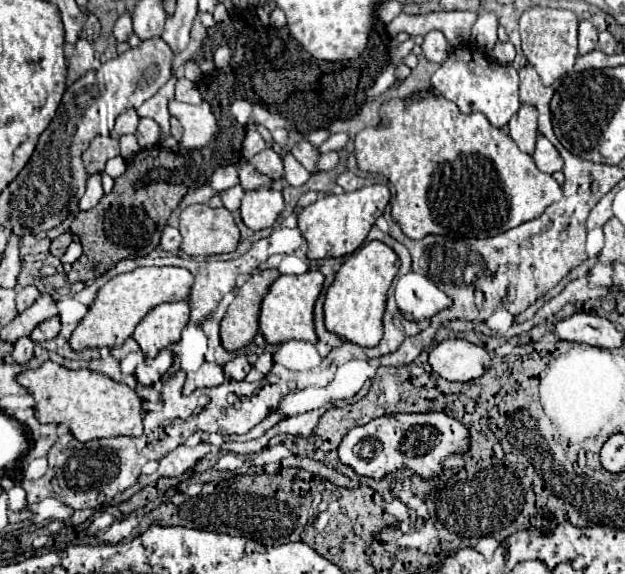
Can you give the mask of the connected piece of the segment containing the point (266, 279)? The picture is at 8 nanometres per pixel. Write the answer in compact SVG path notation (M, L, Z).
M261 270L235 290L235 300L221 320L221 344L225 350L235 352L247 346L259 330L259 304L267 288L279 276L277 270Z

